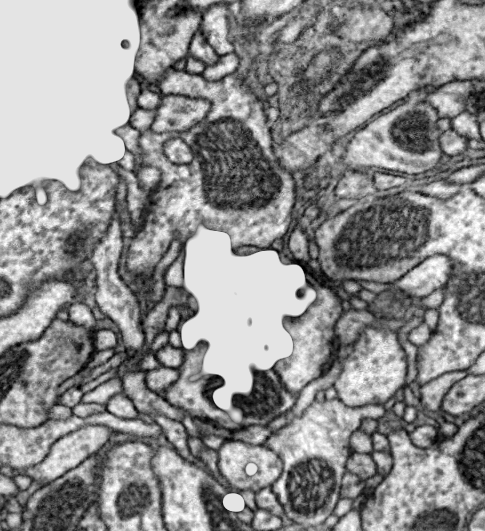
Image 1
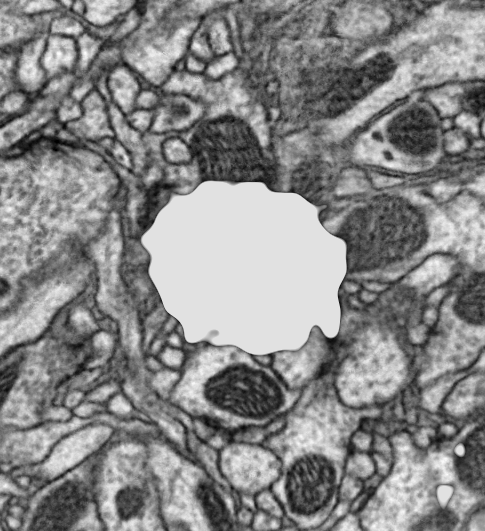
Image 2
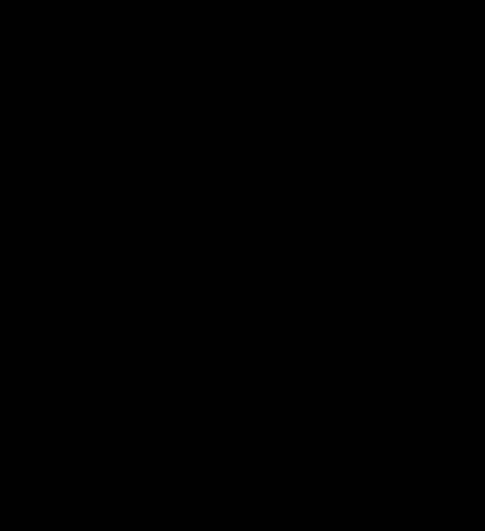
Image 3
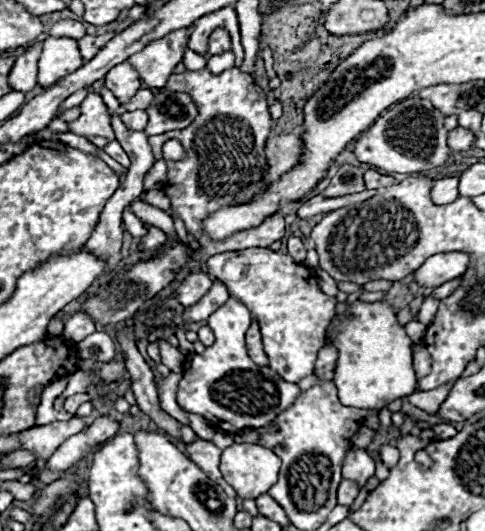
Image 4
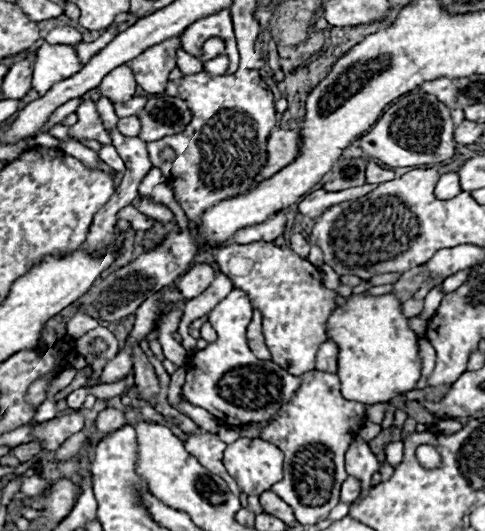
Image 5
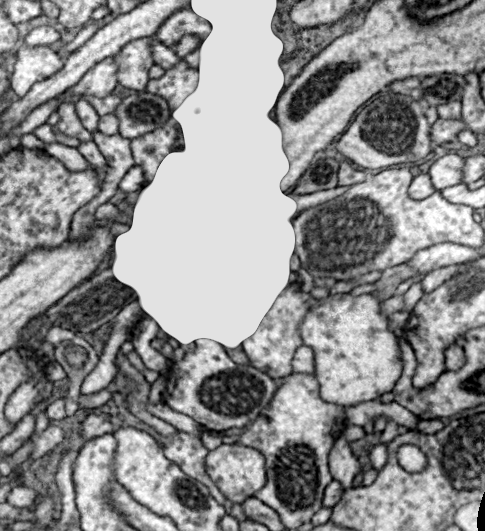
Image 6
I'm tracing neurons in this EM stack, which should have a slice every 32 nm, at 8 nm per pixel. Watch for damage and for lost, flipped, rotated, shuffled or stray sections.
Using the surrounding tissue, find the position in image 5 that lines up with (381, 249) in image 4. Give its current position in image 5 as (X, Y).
(385, 243)

